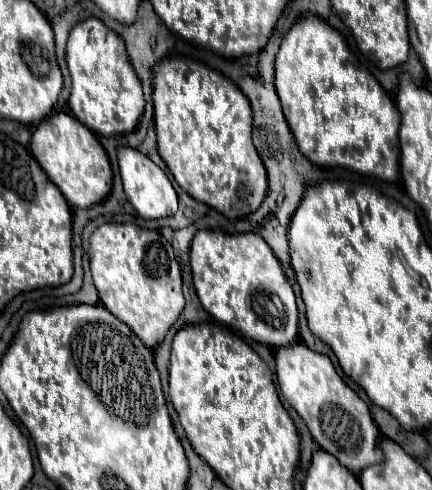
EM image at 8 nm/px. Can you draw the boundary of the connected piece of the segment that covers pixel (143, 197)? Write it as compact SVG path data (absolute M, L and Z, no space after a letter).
M121 146L117 148L117 158L119 158L119 172L123 178L127 200L133 204L133 208L141 218L153 220L153 218L173 216L177 212L177 192L173 190L173 184L167 178L167 174L149 156L141 154L131 146Z

